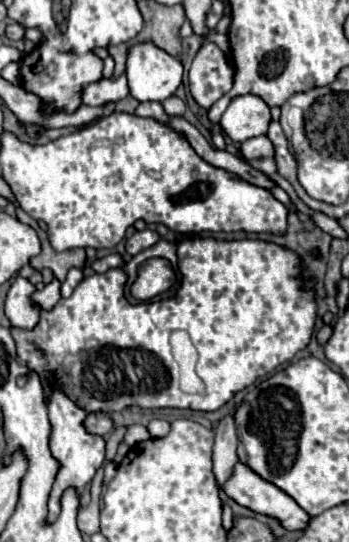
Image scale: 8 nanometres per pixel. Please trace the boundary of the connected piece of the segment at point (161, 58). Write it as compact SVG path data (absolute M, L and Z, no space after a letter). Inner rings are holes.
M137 44L127 56L127 80L131 96L139 102L163 102L183 82L183 66L177 58L153 44Z

